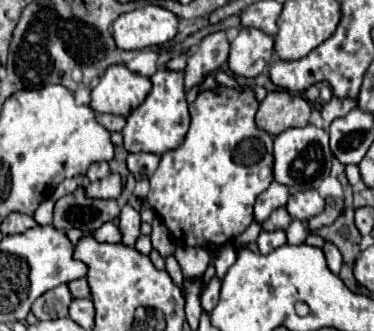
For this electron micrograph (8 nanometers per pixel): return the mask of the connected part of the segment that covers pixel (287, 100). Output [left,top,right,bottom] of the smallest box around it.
[256,91,312,137]

